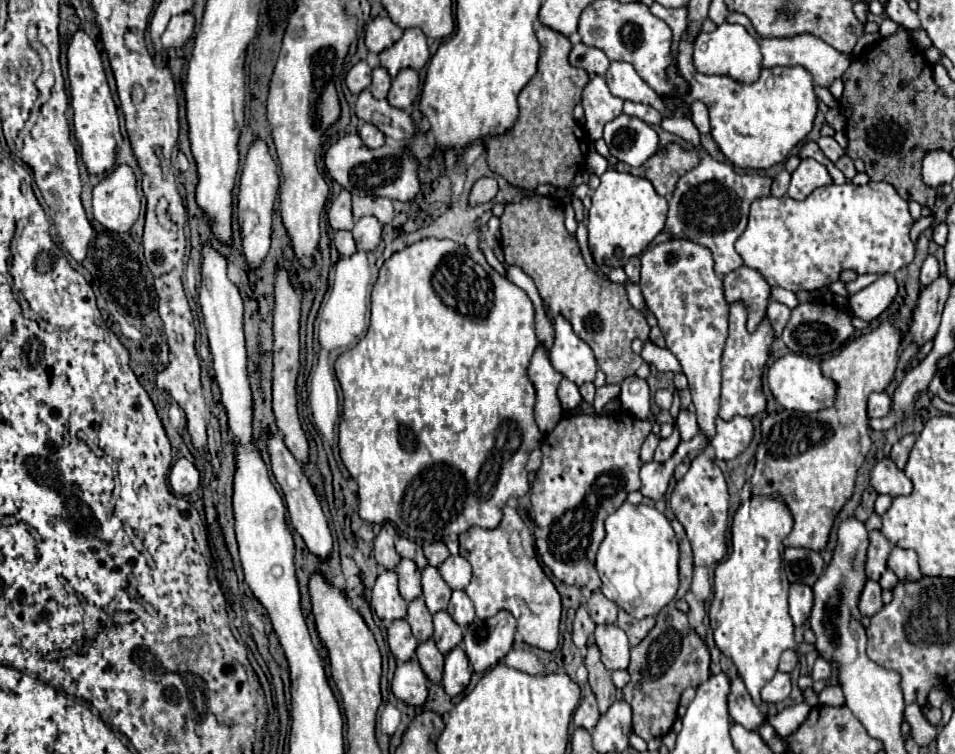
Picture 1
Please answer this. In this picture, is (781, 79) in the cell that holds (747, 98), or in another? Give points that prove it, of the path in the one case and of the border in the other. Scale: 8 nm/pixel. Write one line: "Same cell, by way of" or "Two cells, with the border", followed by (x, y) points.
Same cell, by way of (765, 98)

